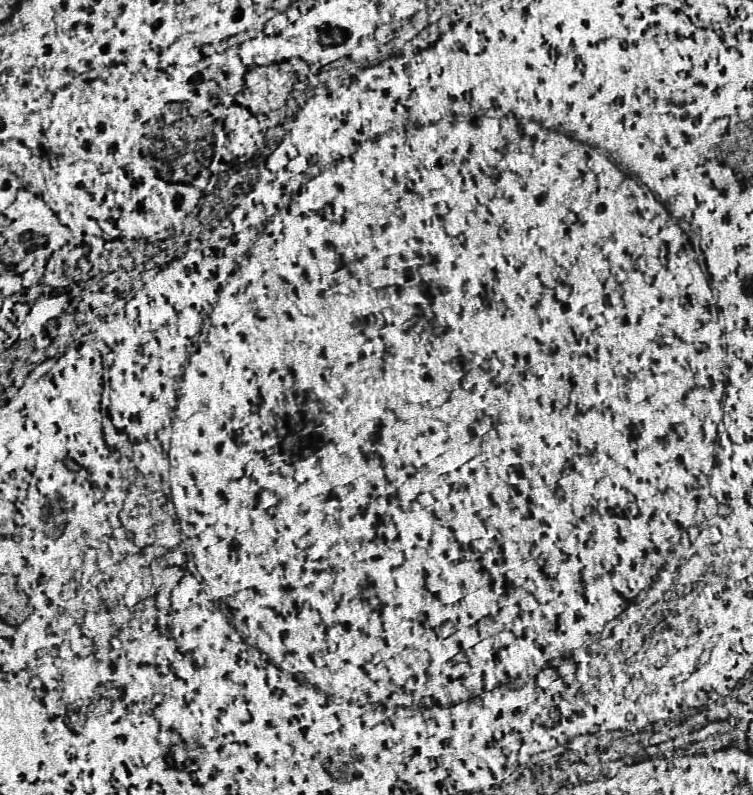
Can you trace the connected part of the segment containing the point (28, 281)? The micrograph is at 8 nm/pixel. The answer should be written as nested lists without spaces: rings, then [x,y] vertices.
[[[32,266],[30,270],[26,270],[22,276],[20,276],[20,282],[22,282],[22,288],[24,290],[28,290],[30,286],[34,286],[34,284],[38,284],[40,280],[42,280],[42,276],[44,276],[44,270],[40,268],[40,266]]]

